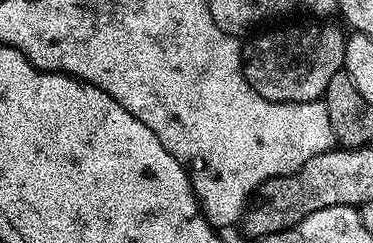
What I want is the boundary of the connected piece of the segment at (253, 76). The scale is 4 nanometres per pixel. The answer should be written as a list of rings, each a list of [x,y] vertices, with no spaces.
[[[329,19],[310,21],[310,25],[289,25],[258,37],[250,36],[250,41],[242,44],[241,70],[249,86],[263,99],[287,103],[322,100],[327,83],[344,70],[346,30],[340,24],[332,25]]]

